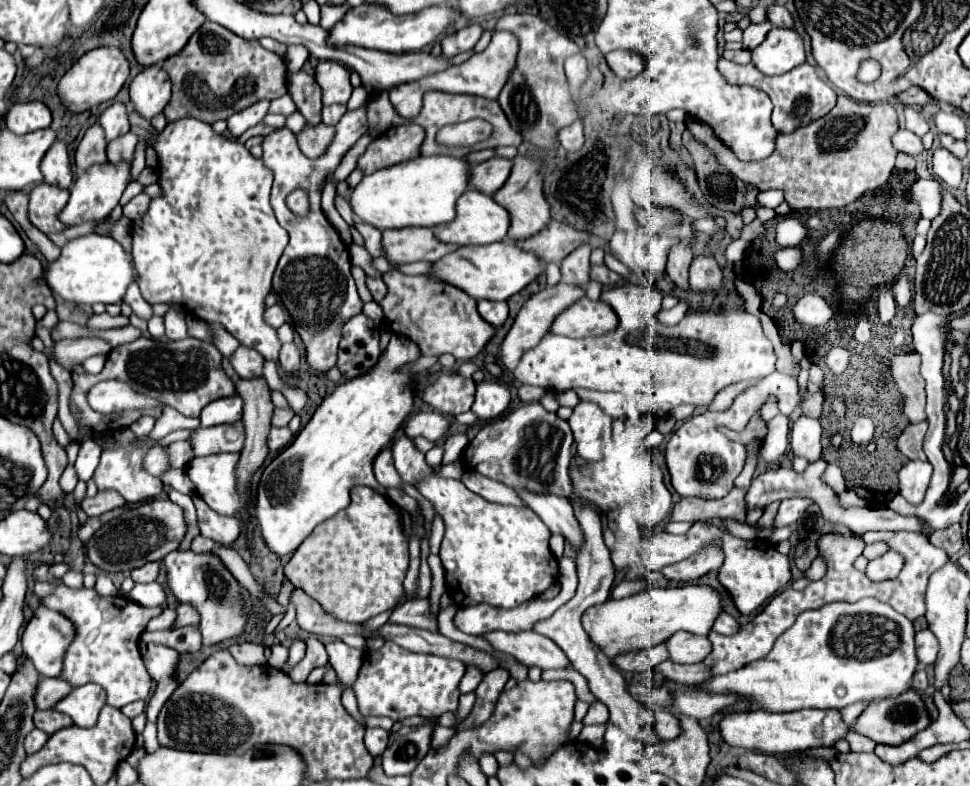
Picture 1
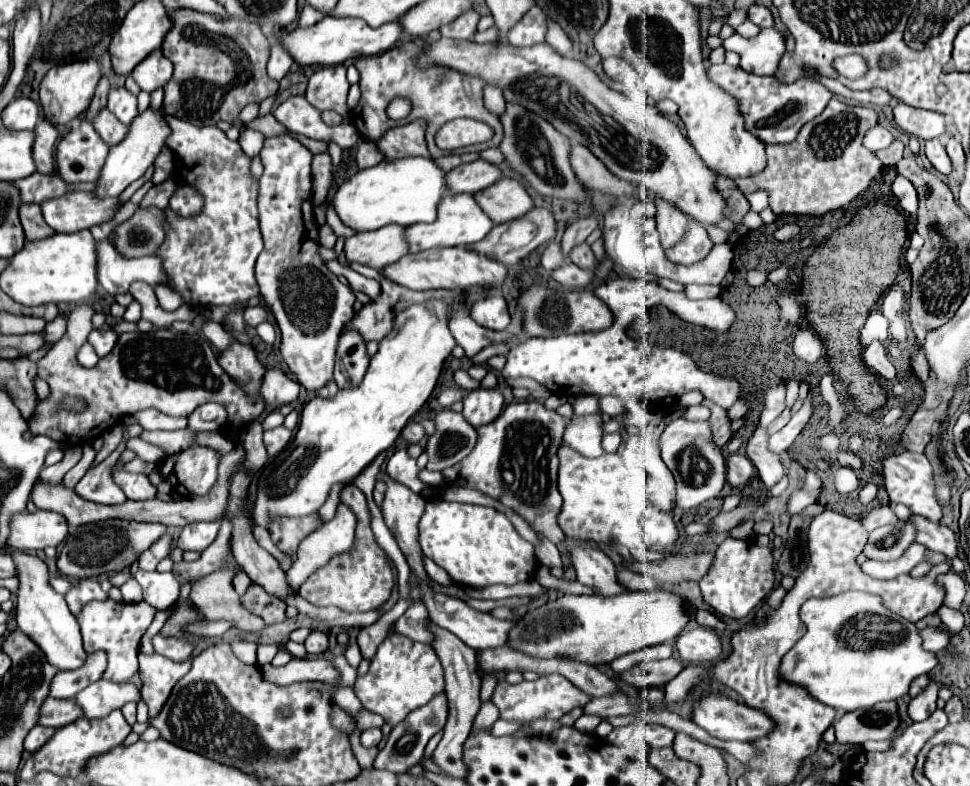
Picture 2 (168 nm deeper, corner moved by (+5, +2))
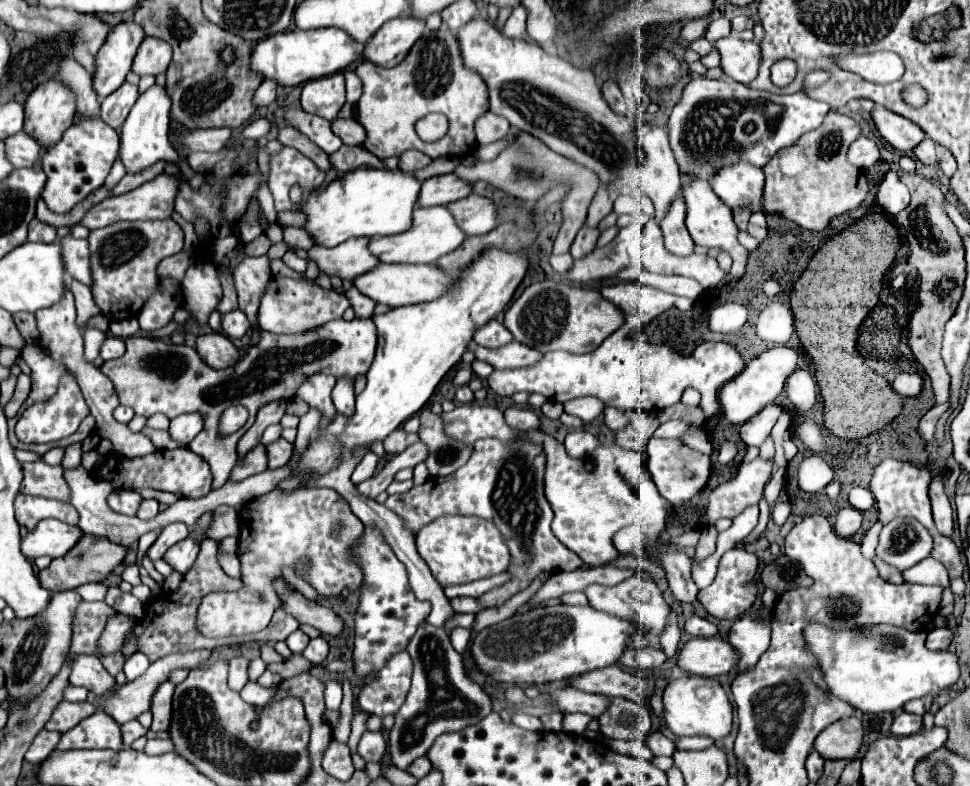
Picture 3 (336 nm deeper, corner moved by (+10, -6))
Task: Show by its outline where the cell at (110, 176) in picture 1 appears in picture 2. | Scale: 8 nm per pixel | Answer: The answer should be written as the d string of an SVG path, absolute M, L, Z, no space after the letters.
M151 105L139 113L131 125L129 125L129 133L125 135L125 139L121 143L117 143L115 147L111 147L109 151L109 159L105 161L105 167L97 179L97 189L95 195L97 197L115 197L119 195L129 183L133 183L135 179L143 177L147 167L153 165L155 157L161 153L161 149L165 147L165 139L171 135L169 125L165 123L165 111L161 109L153 109Z

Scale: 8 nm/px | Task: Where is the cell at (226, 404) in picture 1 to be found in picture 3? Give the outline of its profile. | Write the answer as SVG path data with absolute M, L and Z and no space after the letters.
M186 413L170 421L170 435L174 441L188 445L204 429L204 417L200 413Z

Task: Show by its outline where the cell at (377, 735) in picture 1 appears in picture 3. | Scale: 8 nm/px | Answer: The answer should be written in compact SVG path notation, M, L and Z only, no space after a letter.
M366 731L358 743L358 753L364 757L364 761L380 761L386 751L386 741L382 733L372 733Z

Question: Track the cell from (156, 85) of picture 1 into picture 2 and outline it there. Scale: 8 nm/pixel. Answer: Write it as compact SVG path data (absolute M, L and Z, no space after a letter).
M153 51L147 55L135 69L133 69L133 79L139 83L139 87L147 93L155 91L157 87L163 87L173 73L173 63L163 55L163 51Z

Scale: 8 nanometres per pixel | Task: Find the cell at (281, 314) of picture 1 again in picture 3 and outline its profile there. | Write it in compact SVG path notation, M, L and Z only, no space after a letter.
M240 309L222 315L222 329L224 329L224 335L228 335L228 337L232 337L232 339L244 337L250 327L252 327L252 325L248 323L248 317L246 317Z

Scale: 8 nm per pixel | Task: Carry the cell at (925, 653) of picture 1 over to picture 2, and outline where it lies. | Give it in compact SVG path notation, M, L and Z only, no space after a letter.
M927 627L921 631L921 637L923 637L923 647L927 651L941 651L947 647L951 635L947 631L941 631L937 627Z

